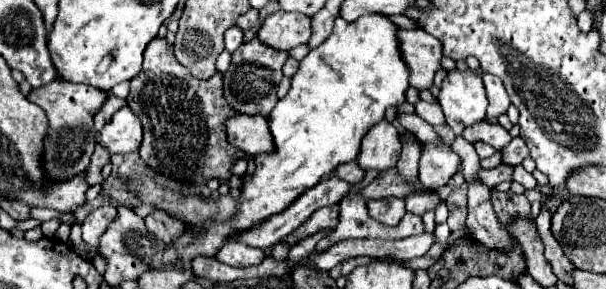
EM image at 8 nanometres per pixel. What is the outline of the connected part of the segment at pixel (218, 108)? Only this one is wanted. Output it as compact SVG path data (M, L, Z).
M155 37L147 45L143 69L131 79L127 105L143 125L139 157L167 179L197 187L209 179L225 183L231 175L229 169L245 157L245 153L229 145L225 135L225 119L233 117L235 111L225 103L223 75L215 73L205 81L189 75L189 71L177 63L173 47L161 37Z

